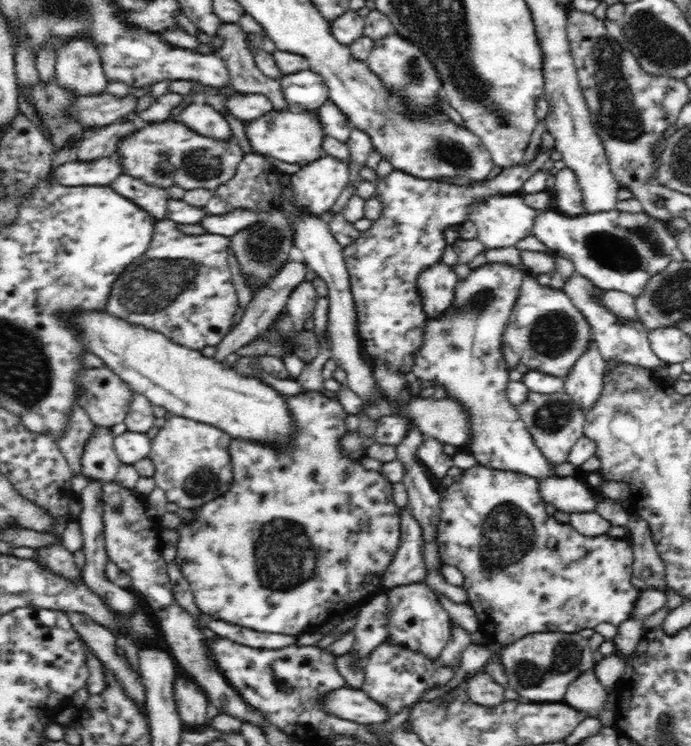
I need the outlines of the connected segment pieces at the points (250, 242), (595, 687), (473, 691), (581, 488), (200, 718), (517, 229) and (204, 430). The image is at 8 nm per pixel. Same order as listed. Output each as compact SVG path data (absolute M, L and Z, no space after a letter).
M280 208L268 213L268 217L260 219L255 225L244 228L229 237L229 248L232 248L242 277L250 276L252 284L250 291L260 291L272 278L278 275L282 266L288 262L290 250L294 248L294 231L290 227L288 215L284 215Z
M589 668L568 685L563 702L588 712L588 716L601 720L603 726L613 726L615 712L614 709L607 708L607 698L610 694L594 675L594 668Z
M484 670L476 672L464 688L467 696L474 704L484 707L493 707L502 703L505 689L506 686L494 681Z
M546 477L540 481L540 488L542 488L543 502L552 504L556 510L562 512L594 512L600 502L598 493L594 496L593 488L586 486L587 482L582 482L573 477Z
M186 674L176 676L174 698L180 718L187 728L202 728L209 724L206 716L208 698L196 684L188 682Z
M517 193L494 195L484 202L477 202L469 214L469 219L476 225L482 244L487 249L508 248L514 247L519 240L532 234L533 224L538 213L538 210L524 202L521 193Z
M174 416L151 440L148 457L154 463L155 486L166 493L170 502L178 504L180 510L196 509L222 497L230 490L233 481L233 465L229 457L232 439L216 426Z

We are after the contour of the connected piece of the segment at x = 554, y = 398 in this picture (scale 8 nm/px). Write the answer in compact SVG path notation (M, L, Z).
M564 387L558 392L552 392L552 394L530 392L526 401L516 408L521 420L526 423L537 447L553 464L568 462L568 452L576 444L576 440L584 438L583 427L586 423L586 414L582 411L581 403L570 398Z

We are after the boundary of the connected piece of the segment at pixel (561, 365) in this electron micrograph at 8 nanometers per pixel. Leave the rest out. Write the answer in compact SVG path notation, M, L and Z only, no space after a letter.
M529 273L526 274L510 321L504 329L503 342L507 342L520 356L524 366L558 378L565 377L593 340L589 323L569 296L563 291L540 286L536 276Z

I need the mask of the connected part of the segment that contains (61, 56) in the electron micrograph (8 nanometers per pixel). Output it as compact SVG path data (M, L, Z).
M74 36L62 42L56 51L55 71L57 82L74 89L78 98L106 90L107 79L99 50L89 36Z

